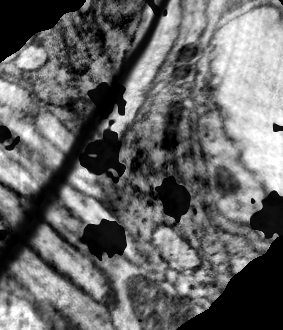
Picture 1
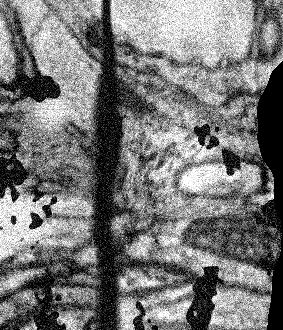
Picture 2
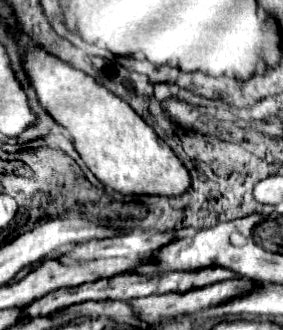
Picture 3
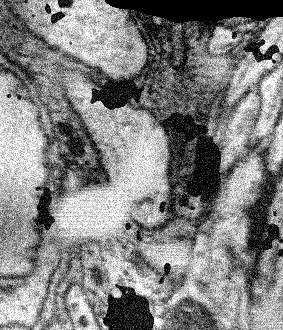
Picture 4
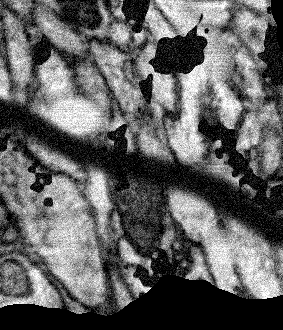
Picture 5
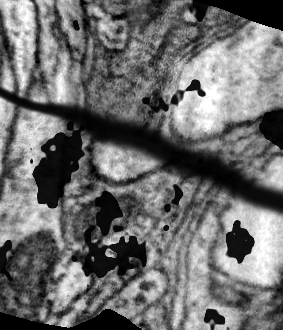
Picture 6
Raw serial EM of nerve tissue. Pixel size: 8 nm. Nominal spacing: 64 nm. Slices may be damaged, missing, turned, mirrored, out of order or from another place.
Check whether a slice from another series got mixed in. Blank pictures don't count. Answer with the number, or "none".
5

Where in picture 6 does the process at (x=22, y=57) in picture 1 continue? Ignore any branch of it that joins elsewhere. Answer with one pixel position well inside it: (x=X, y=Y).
(x=115, y=32)

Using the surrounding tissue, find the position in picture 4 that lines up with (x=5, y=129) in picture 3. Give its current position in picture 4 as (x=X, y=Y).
(x=134, y=47)

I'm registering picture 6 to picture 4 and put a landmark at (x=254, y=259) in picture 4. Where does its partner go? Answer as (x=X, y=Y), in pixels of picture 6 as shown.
(x=10, y=175)

